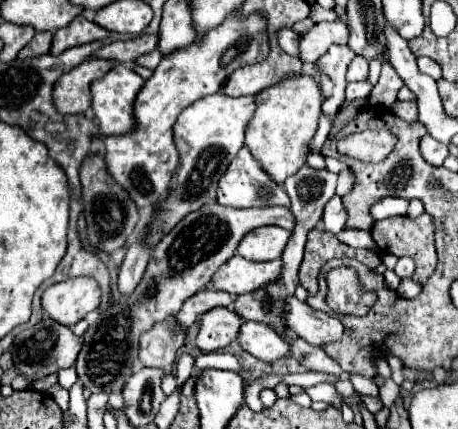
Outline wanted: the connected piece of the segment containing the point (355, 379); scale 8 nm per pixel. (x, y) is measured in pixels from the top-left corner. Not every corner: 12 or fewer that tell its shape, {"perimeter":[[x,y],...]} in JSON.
{"perimeter":[[353,375],[351,383],[357,395],[379,397],[373,379]]}

